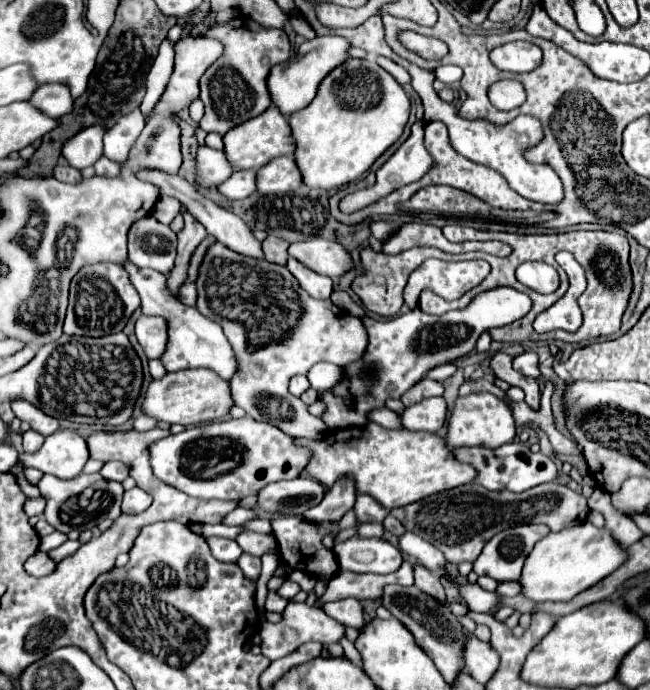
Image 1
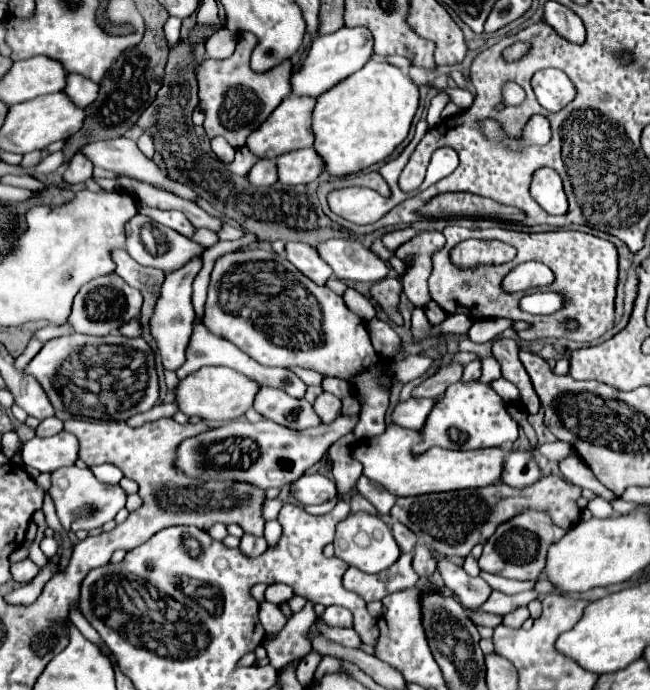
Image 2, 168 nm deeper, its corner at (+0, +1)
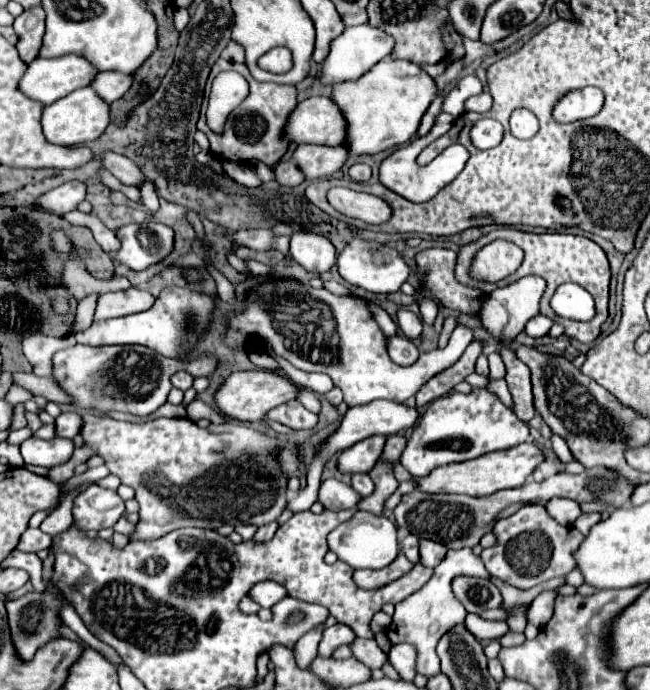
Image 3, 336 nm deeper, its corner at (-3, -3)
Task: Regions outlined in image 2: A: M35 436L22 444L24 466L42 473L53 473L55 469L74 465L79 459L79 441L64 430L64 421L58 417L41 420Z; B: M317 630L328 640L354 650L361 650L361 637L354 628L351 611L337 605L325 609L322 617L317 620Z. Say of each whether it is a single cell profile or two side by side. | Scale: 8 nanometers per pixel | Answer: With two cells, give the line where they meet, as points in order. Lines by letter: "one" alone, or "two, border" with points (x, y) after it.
A: two, border (63, 430), (50, 436), (35, 436)
B: two, border (321, 618), (328, 627), (353, 627)

